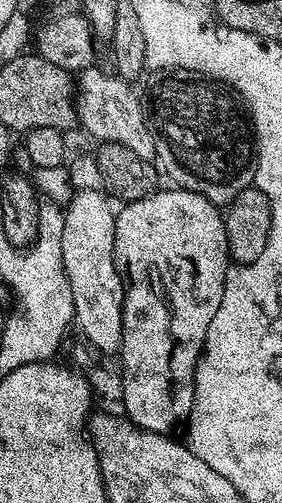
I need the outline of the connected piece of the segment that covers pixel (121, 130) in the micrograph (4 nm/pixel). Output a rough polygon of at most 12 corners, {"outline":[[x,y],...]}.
{"outline":[[92,66],[73,92],[78,127],[95,142],[154,161],[140,93]]}

